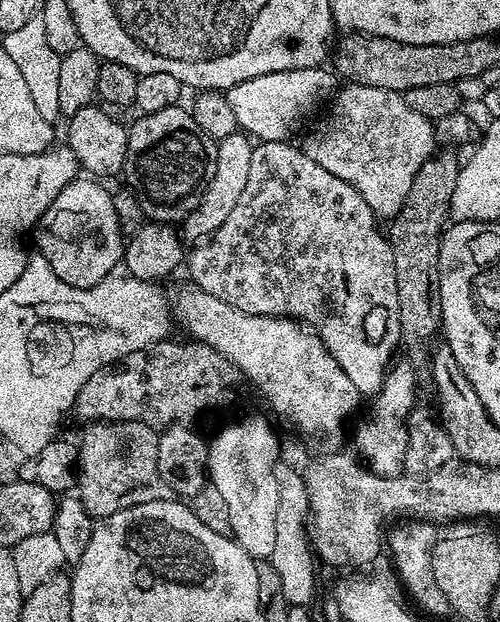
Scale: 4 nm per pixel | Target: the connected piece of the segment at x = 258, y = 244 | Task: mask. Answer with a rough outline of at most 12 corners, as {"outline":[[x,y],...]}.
{"outline":[[289,140],[189,280],[301,319],[359,394],[395,360],[396,267],[360,191]]}

